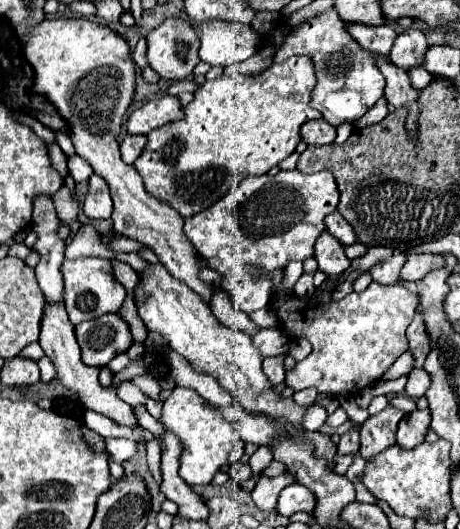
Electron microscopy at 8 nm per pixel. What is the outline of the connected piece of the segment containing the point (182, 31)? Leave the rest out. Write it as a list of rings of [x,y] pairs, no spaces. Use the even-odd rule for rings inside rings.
[[[167,17],[157,29],[153,29],[147,35],[147,59],[151,69],[155,69],[161,75],[161,79],[167,81],[185,79],[193,73],[195,65],[199,63],[199,35],[189,25],[189,21],[179,17]]]

